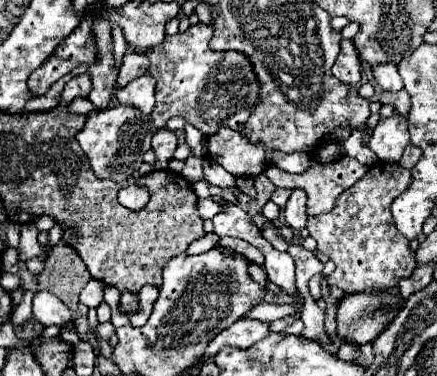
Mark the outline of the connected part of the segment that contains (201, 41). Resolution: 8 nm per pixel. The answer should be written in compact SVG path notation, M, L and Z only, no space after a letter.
M199 22L175 36L167 34L159 46L147 50L147 58L151 62L147 74L157 80L157 102L151 114L157 128L163 128L169 118L181 116L205 136L215 134L219 126L227 126L237 132L243 130L243 122L251 116L251 106L259 102L259 80L255 78L255 70L245 54L233 50L211 50L211 36L213 26Z

